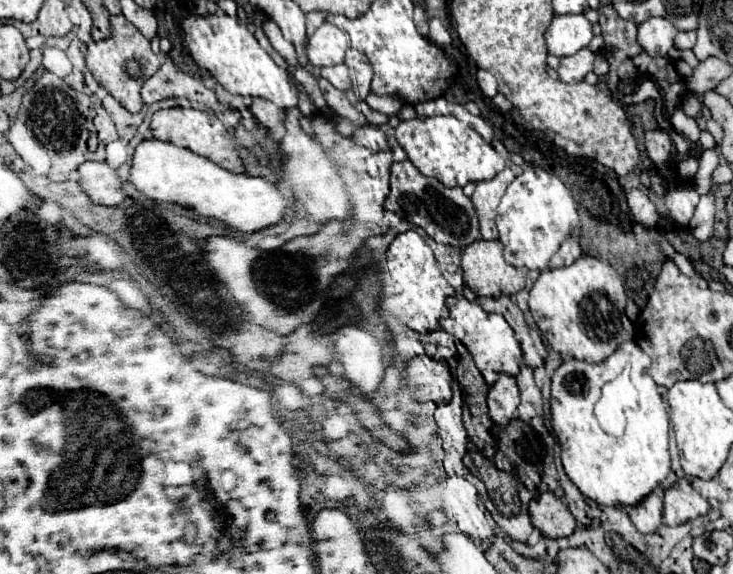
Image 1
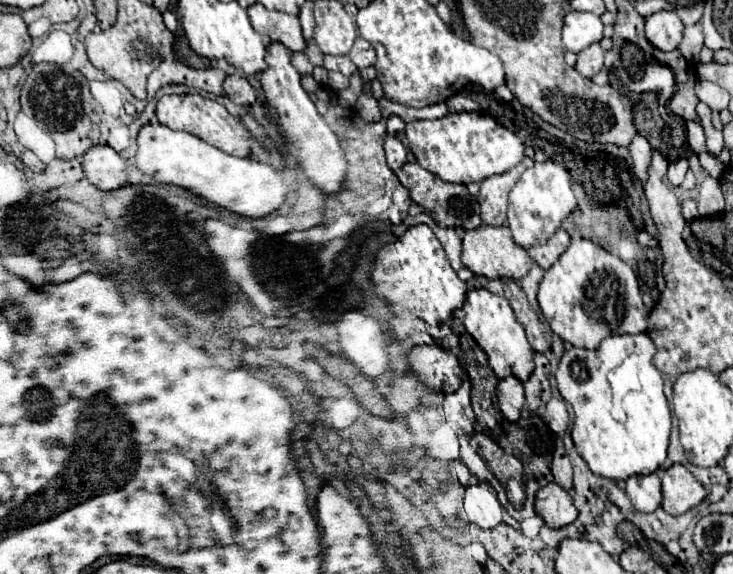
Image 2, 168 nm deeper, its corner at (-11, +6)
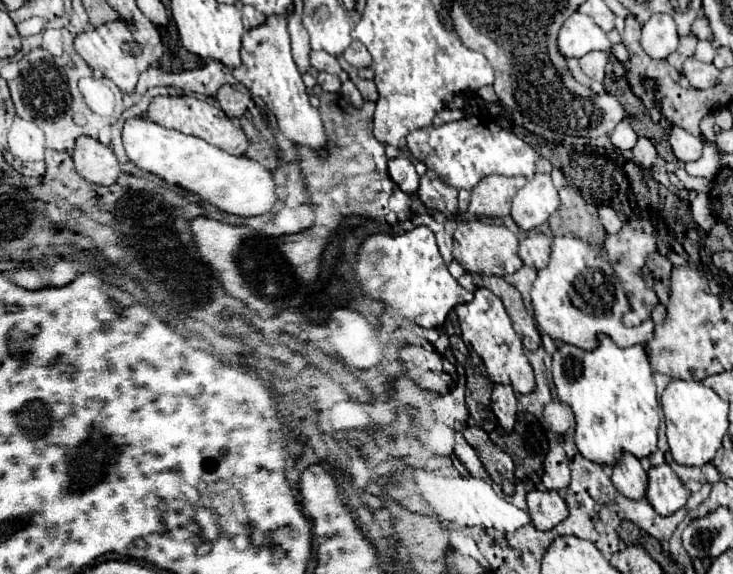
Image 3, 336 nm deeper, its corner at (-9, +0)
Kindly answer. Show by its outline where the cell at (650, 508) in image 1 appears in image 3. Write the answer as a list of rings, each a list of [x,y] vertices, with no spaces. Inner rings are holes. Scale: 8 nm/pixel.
[[[622,453],[622,457],[618,457],[616,465],[612,467],[610,479],[614,487],[630,499],[642,499],[646,495],[648,475],[642,469],[640,461],[630,453]]]

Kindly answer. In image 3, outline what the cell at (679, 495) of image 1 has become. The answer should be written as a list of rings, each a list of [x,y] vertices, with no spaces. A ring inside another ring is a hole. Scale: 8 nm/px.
[[[668,463],[648,469],[646,499],[658,515],[672,515],[686,505],[690,491],[682,485]]]

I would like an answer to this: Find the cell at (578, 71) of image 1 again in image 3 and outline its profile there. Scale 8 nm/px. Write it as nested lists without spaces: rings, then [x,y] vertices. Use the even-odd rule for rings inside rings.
[[[592,51],[592,53],[586,53],[582,59],[580,59],[580,67],[582,71],[594,79],[594,81],[602,81],[604,79],[604,67],[608,63],[608,57],[600,51]]]

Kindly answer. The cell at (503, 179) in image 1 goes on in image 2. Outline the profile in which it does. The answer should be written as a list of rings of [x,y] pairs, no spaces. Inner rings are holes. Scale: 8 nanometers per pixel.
[[[524,157],[522,163],[518,163],[514,169],[502,173],[502,175],[492,175],[480,183],[480,193],[478,193],[478,203],[482,211],[482,223],[492,225],[492,227],[502,227],[506,225],[506,203],[508,203],[508,193],[520,179],[520,175],[532,165],[534,161],[530,157]]]

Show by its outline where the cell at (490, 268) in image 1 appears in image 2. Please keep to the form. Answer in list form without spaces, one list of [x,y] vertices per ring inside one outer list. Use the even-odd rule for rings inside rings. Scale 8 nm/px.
[[[480,225],[478,229],[466,231],[464,239],[462,239],[462,263],[474,273],[474,275],[482,275],[488,279],[500,279],[500,277],[508,277],[514,281],[520,281],[528,275],[530,267],[534,265],[532,257],[514,243],[510,229],[504,227],[490,227],[490,225]]]

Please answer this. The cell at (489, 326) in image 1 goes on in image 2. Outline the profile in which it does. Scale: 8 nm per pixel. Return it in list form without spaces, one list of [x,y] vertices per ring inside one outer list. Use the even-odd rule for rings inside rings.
[[[472,289],[466,295],[464,307],[457,309],[454,316],[462,321],[466,331],[484,349],[484,353],[488,355],[488,365],[494,369],[498,379],[514,375],[520,381],[526,381],[530,377],[530,373],[534,371],[534,361],[532,361],[534,351],[526,341],[524,327],[516,321],[514,311],[504,297],[494,295],[486,289]]]

